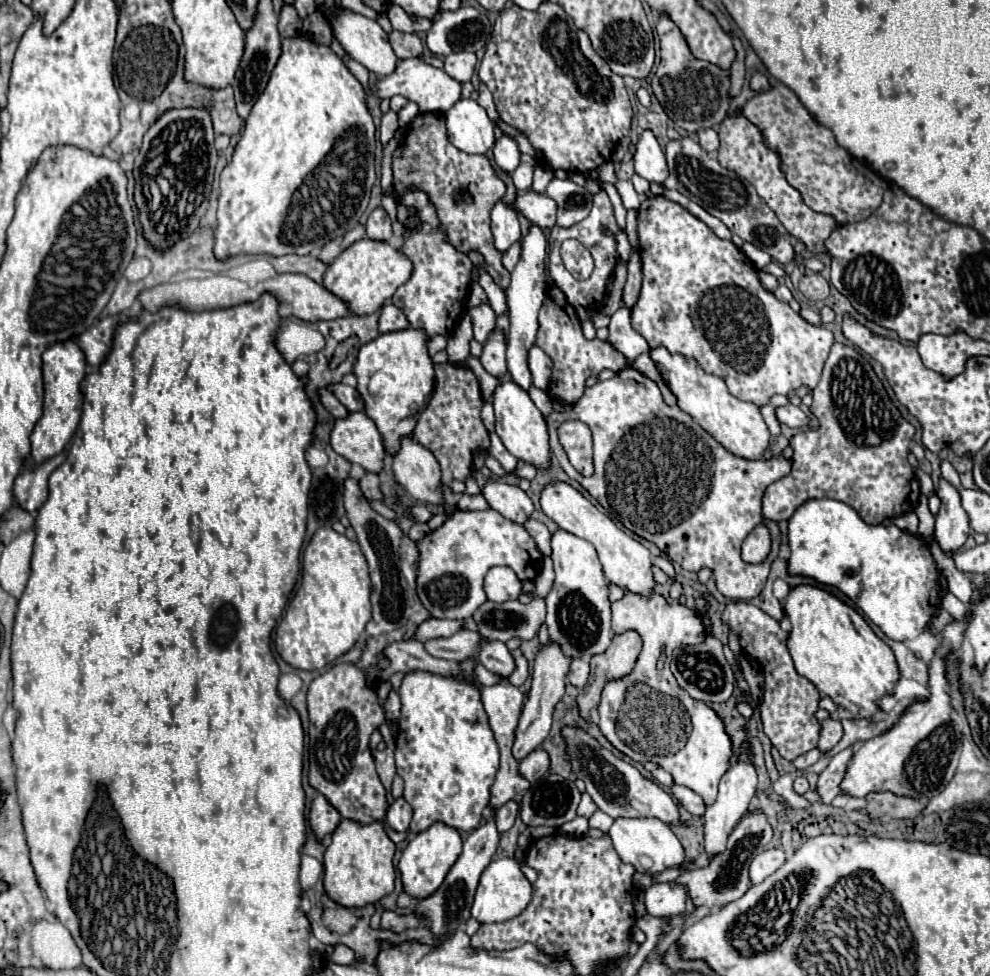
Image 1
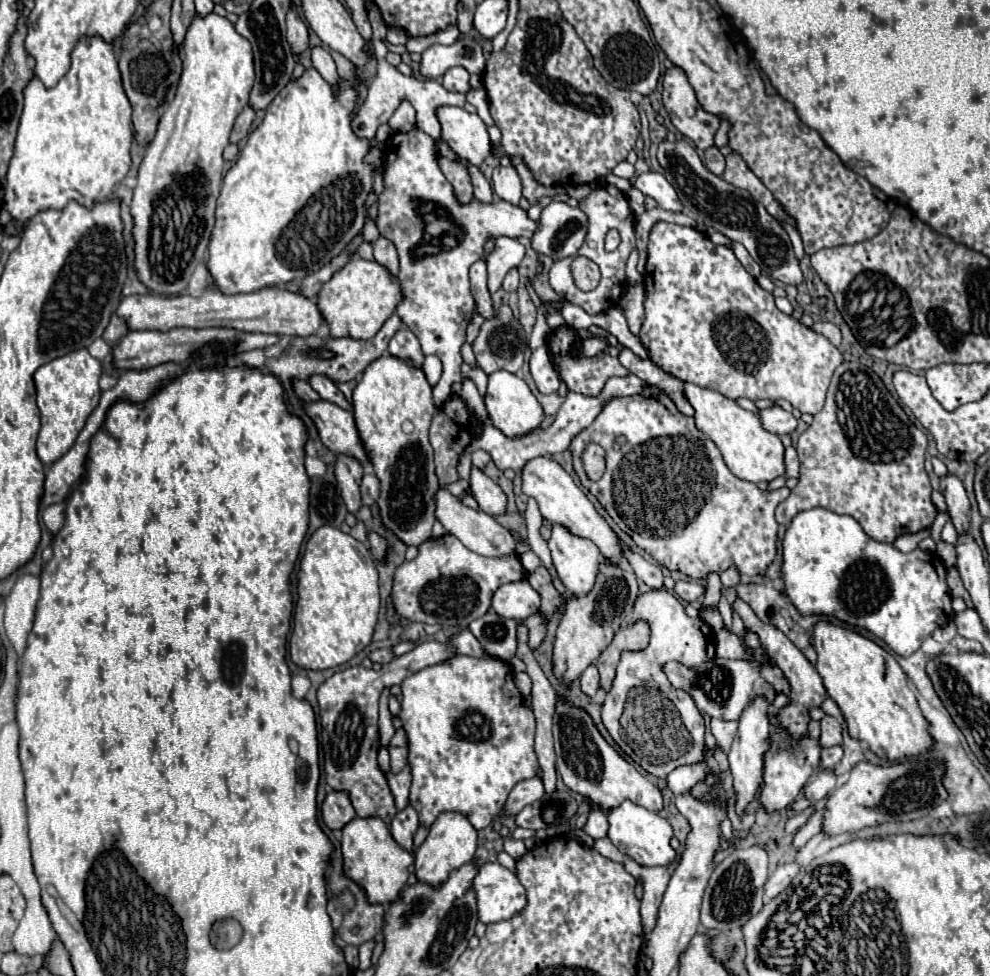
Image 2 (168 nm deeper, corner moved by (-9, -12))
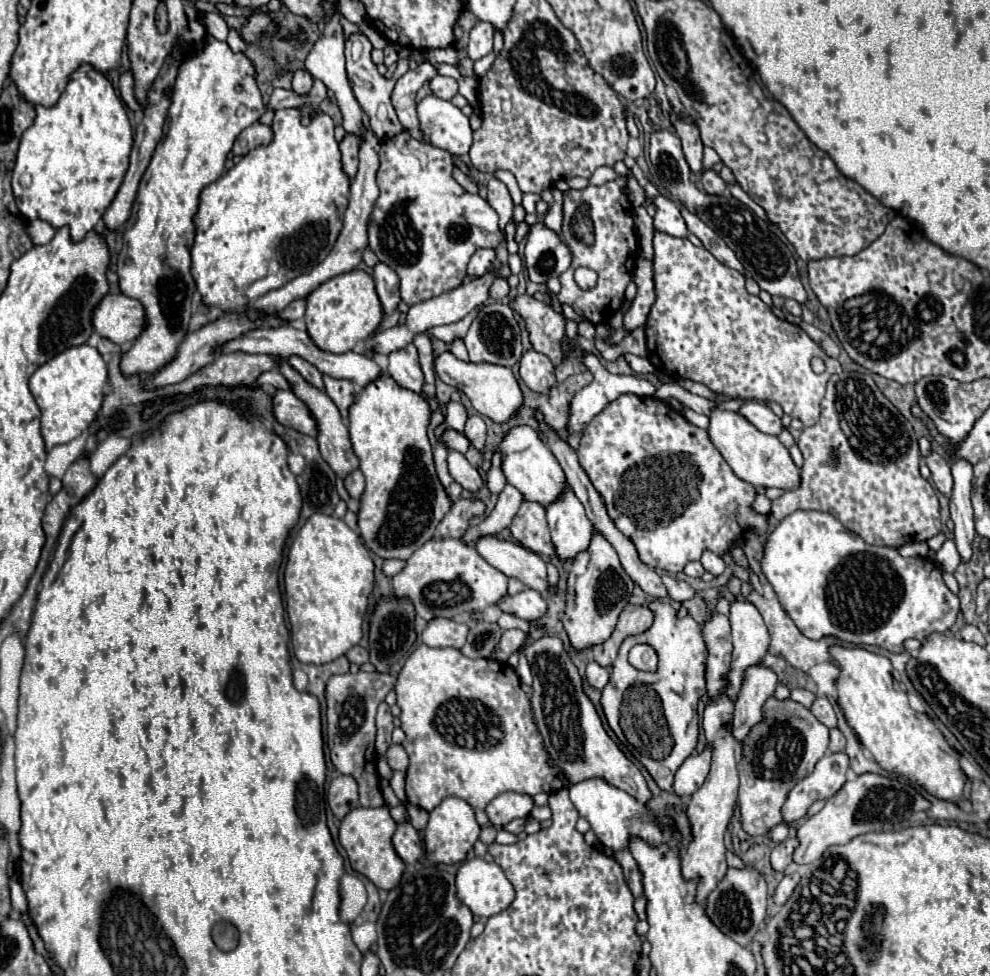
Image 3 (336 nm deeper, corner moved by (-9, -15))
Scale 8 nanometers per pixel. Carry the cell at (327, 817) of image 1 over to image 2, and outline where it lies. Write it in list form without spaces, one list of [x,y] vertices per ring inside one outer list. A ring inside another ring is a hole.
[[[331,791],[323,801],[321,815],[323,815],[323,823],[335,831],[335,829],[343,829],[355,817],[355,809],[351,807],[347,793]]]

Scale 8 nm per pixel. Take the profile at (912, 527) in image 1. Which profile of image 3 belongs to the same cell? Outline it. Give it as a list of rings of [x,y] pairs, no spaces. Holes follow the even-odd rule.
[[[911,542],[911,544],[901,546],[899,552],[903,556],[921,556],[921,558],[925,558],[927,552],[929,552],[929,546],[927,546],[927,542]]]

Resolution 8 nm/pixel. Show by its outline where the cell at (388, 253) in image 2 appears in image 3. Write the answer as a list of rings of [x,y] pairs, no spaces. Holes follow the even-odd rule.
[[[377,264],[375,270],[373,270],[373,280],[375,280],[375,290],[377,290],[377,296],[381,300],[383,312],[391,314],[397,308],[397,304],[401,302],[401,298],[399,298],[399,278],[385,264]]]

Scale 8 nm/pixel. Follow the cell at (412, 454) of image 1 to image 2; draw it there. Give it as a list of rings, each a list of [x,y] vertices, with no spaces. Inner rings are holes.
[[[439,487],[435,493],[435,517],[437,521],[449,531],[453,533],[465,547],[469,547],[471,551],[485,555],[485,557],[499,557],[503,553],[511,553],[515,551],[515,539],[509,535],[509,531],[505,527],[501,527],[491,515],[483,513],[483,511],[475,511],[465,507],[453,493],[449,493],[445,487]]]

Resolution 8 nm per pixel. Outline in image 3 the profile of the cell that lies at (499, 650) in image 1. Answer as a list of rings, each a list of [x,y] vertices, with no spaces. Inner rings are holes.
[[[433,618],[427,622],[425,630],[421,632],[423,644],[431,648],[461,648],[465,644],[465,626],[463,622],[445,620],[445,618]]]

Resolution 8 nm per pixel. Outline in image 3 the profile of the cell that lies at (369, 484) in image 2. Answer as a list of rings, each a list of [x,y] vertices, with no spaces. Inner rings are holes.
[[[353,470],[345,476],[345,488],[351,498],[359,498],[363,494],[363,474],[359,470]]]

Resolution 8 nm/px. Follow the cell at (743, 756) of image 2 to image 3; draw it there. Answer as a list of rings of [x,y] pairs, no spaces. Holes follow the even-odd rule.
[[[763,664],[749,666],[743,672],[743,684],[737,694],[733,718],[733,732],[737,742],[743,742],[743,736],[747,736],[751,726],[759,724],[759,720],[763,718],[761,716],[763,702],[775,692],[775,686],[777,674]]]

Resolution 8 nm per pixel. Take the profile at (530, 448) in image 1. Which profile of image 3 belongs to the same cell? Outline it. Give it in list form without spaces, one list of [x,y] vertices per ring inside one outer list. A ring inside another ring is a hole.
[[[443,352],[441,356],[437,356],[433,360],[435,366],[435,374],[449,386],[455,386],[457,390],[461,390],[473,404],[473,408],[491,418],[493,422],[507,422],[513,414],[517,414],[523,396],[519,390],[519,384],[511,372],[511,368],[507,366],[499,366],[499,364],[489,364],[489,362],[463,362],[459,360],[453,352]]]

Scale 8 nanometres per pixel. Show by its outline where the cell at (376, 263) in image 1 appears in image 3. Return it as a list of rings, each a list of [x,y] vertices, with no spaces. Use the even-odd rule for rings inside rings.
[[[353,270],[323,282],[307,296],[305,302],[305,324],[309,338],[317,348],[333,354],[353,350],[353,346],[359,340],[371,336],[371,332],[375,332],[379,322],[383,320],[383,308],[379,304],[379,298],[375,296],[375,282],[363,270]]]

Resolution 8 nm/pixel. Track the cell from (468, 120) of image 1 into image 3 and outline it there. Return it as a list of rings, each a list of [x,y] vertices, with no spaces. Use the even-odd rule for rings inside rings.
[[[429,94],[417,102],[417,116],[423,140],[431,146],[447,150],[453,156],[465,156],[469,152],[473,130],[469,118],[457,106]]]

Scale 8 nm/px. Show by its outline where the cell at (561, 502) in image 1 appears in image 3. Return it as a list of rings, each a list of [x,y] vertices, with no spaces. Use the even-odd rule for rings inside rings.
[[[513,426],[511,430],[505,432],[497,450],[503,458],[501,470],[503,470],[507,484],[511,484],[519,492],[523,492],[525,500],[533,500],[543,506],[549,506],[553,500],[559,498],[559,492],[563,490],[563,484],[567,484],[567,482],[565,482],[563,470],[559,468],[559,462],[555,460],[553,452],[545,446],[545,442],[541,440],[537,430],[533,430],[531,426]]]

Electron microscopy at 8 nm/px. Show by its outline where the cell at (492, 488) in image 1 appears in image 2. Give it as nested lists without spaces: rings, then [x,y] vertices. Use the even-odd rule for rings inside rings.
[[[473,467],[471,481],[469,483],[471,483],[473,497],[477,499],[481,511],[485,511],[491,517],[497,517],[497,515],[505,515],[507,513],[507,495],[483,471],[479,471],[479,469]]]

